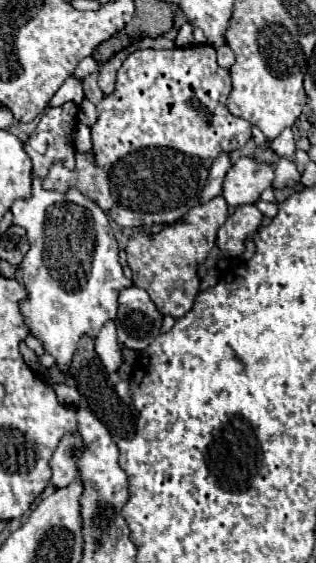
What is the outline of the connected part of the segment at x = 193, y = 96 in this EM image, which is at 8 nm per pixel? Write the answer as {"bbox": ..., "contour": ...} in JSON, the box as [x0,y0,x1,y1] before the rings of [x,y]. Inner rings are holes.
{"bbox":[57,45,251,229],"contour":[[[191,45],[185,49],[175,47],[167,51],[137,49],[117,71],[115,91],[97,103],[99,117],[91,127],[93,151],[75,153],[77,167],[73,173],[67,173],[65,181],[57,181],[59,189],[65,191],[67,187],[77,187],[87,199],[123,227],[149,229],[153,225],[183,219],[189,209],[201,203],[201,193],[213,159],[221,153],[241,149],[251,137],[251,123],[229,113],[229,93],[229,71],[217,65],[215,49],[209,45]]]}

